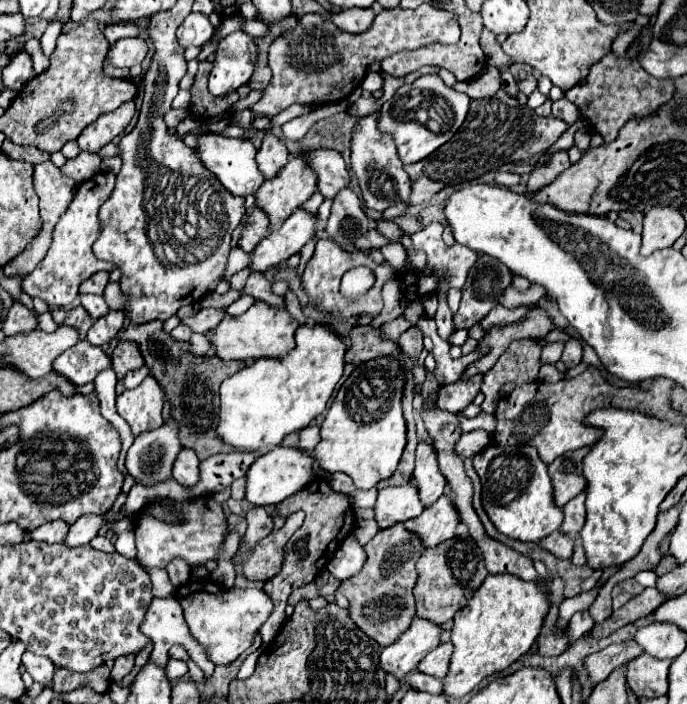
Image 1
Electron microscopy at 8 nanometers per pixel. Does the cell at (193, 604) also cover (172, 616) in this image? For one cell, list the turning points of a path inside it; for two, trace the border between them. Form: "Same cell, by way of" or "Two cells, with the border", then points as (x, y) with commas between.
Two cells, with the border (175, 595), (176, 600), (182, 605), (190, 634), (200, 643), (200, 646), (204, 647), (207, 657), (215, 665)

